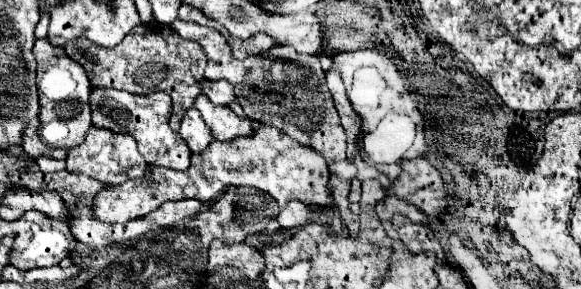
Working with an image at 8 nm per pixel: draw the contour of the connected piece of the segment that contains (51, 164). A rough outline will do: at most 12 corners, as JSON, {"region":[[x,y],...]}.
{"region":[[39,157],[36,162],[44,173],[65,169],[65,159]]}

